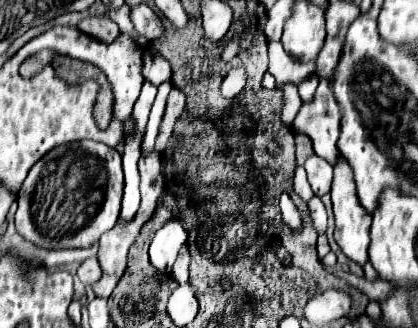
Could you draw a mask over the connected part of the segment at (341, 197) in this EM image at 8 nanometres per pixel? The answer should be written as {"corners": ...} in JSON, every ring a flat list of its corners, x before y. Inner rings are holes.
{"corners":[[338,154,338,164,334,164,332,204,334,204,334,218,336,218,334,238,336,238,338,246,342,248,342,252,344,252,350,260,356,260,358,264,364,266,364,262,368,260,368,244,370,244,370,236,368,236,368,234,370,234,370,214,362,208,362,204,358,204,354,176,352,176,350,166,346,164,346,158,344,158,342,154]]}

